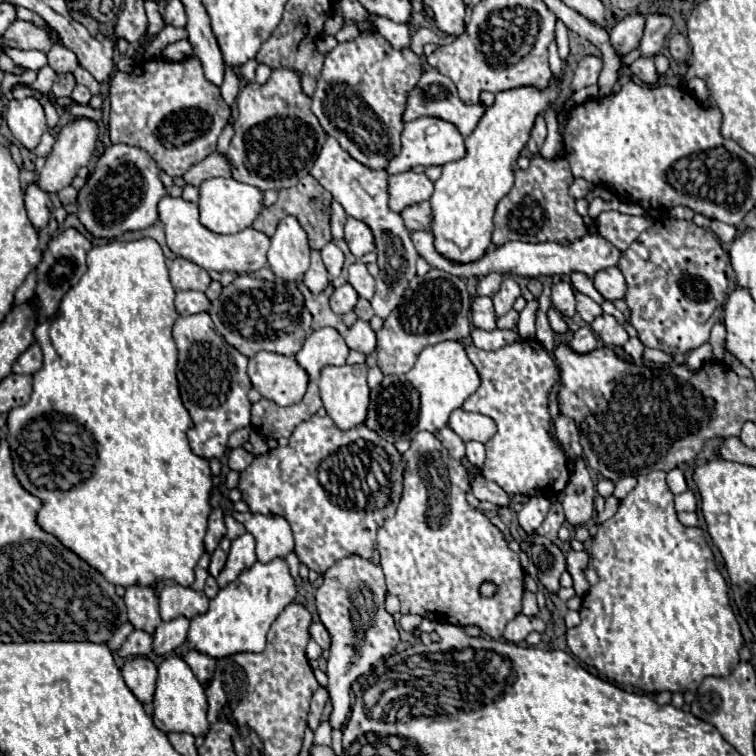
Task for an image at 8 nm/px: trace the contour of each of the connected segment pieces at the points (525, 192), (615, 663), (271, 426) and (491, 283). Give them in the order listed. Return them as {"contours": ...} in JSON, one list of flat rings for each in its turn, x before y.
{"contours":[[[534,155,530,167,526,171,516,171,516,183,512,191,500,199,494,213,494,233,492,243,504,245,508,241,556,241,568,243,584,237,588,229,582,223,582,217,576,211,574,199,568,193,570,183,574,181,568,161,564,159,544,159,542,155]],[[652,471,636,481,636,487,620,501,616,515,598,527,592,545,592,565,600,579,582,601,580,625,566,633,568,647,578,661,596,667,616,683,632,685,646,693,696,691,704,677,726,677,732,673,740,663,738,651,744,639,728,601,726,581,716,567,702,529,684,527,676,517,666,473]],[[308,383,304,399,290,407,278,407,276,403,264,403,262,399,252,405,252,425,266,437,290,437,296,425,310,419,322,407,318,385]],[[488,273,486,277,482,277,478,281,478,295,486,295,486,297,492,297,498,289,500,289,500,283,502,283,502,275,500,273]]]}

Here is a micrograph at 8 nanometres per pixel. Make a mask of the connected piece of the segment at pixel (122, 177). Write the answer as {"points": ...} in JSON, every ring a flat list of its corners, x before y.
{"points":[[124,143,110,145,96,161,96,167,90,173,86,185,80,189,78,217,92,235,116,239,126,231,150,227,158,219,156,205,164,195,166,189,160,181,160,169,156,161,144,153,144,149,136,149]]}

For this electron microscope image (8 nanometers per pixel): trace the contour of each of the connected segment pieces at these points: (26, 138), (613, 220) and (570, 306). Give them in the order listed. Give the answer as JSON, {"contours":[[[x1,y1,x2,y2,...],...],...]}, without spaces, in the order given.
{"contours":[[[26,97,20,101,10,99,6,107,6,123,14,139,26,149,34,149,42,133,48,129,44,109,34,97]],[[604,211,596,219,598,235,602,235,606,241,610,241,620,251,628,249,628,245,636,241,636,237,644,229,650,229,652,225,654,225,654,219,624,215,618,211]],[[556,279,552,283,552,305,564,315,572,317,576,313,576,299,574,299,574,289,568,281]]]}

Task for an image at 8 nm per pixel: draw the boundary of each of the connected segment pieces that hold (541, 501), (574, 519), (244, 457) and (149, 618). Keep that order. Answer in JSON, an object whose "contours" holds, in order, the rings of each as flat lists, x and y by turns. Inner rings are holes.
{"contours":[[[532,497,524,509,518,513,518,523,520,527,532,535,536,533,536,529,542,525,546,513,548,513,548,507,550,507,550,501,546,497]],[[580,457,580,461,576,461,576,469,568,481,568,485,564,487,564,515,568,519,570,525,578,527,588,523,594,517,594,483,588,475,586,463]],[[236,447,236,449,232,449,230,451,230,455,228,455,228,465,230,465,230,469,234,469,234,471,244,471,250,463,252,463,252,455,248,453,248,451,244,451,242,447]],[[154,585,128,587,124,601,128,607,128,621,134,625,134,629,154,633,154,629,160,625,156,587]]]}

